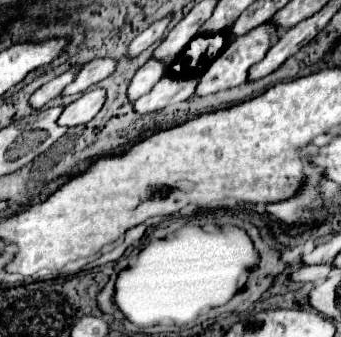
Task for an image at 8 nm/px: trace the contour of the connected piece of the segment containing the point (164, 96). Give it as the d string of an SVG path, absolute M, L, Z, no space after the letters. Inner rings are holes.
M165 75L149 93L145 93L133 103L133 111L137 111L139 115L149 115L165 109L167 105L187 101L189 97L193 97L195 85L197 85L197 79L193 77L181 79L181 77Z

